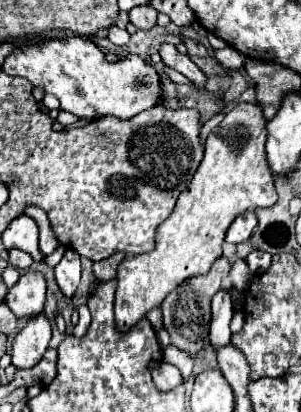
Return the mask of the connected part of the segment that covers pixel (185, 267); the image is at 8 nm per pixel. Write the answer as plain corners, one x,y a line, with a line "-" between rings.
240,102
236,104
224,120
210,132
206,144
204,144
204,158
198,166
194,178
190,180
188,188
180,194
172,214
156,228
156,248
148,254
138,254
124,258
118,266
118,290
116,290
116,326
120,330
132,328
140,318
146,316
148,310
162,304
168,292
172,292
180,282
184,282
190,276
206,274
216,258
222,256
222,242
226,238
226,230
232,224
236,216
240,216
246,210
254,210
258,206
274,206
278,196
274,188
274,176
270,174
270,168
266,164
266,118
262,116
260,104
248,104

